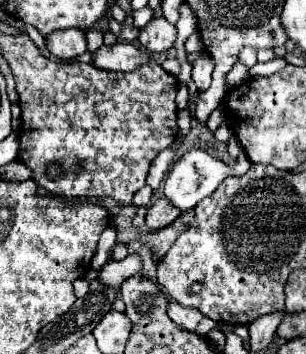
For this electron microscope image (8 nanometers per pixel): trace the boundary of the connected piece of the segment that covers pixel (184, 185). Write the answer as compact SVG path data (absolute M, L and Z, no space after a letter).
M191 150L187 154L183 154L171 168L171 172L167 174L165 178L165 196L167 200L177 206L181 212L187 212L187 210L193 210L203 198L207 198L209 194L213 194L217 190L217 186L231 174L243 174L247 172L247 168L251 166L249 158L245 154L241 154L237 158L237 164L229 166L225 162L221 162L219 158L213 158L209 156L205 150Z

